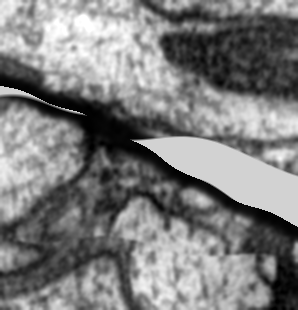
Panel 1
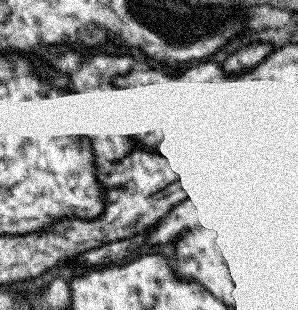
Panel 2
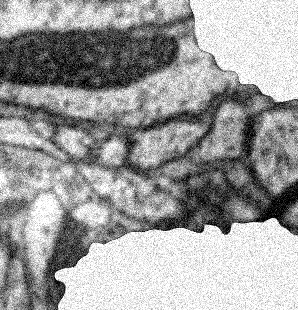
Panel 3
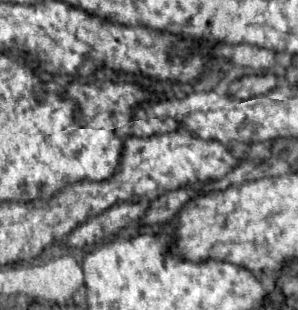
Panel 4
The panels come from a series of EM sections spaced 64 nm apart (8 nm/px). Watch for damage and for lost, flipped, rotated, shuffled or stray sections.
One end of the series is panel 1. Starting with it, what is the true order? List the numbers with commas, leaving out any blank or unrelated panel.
1, 3, 2, 4

